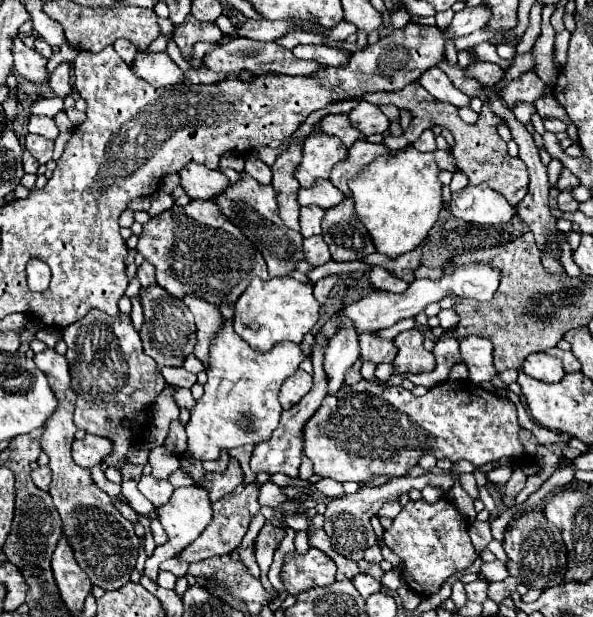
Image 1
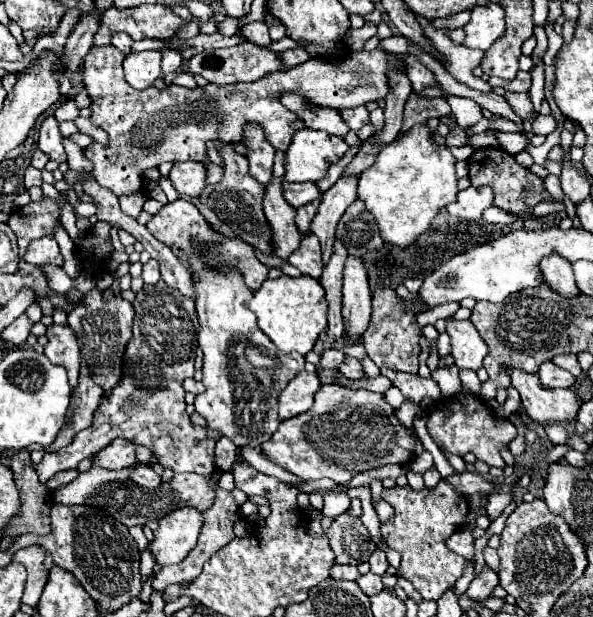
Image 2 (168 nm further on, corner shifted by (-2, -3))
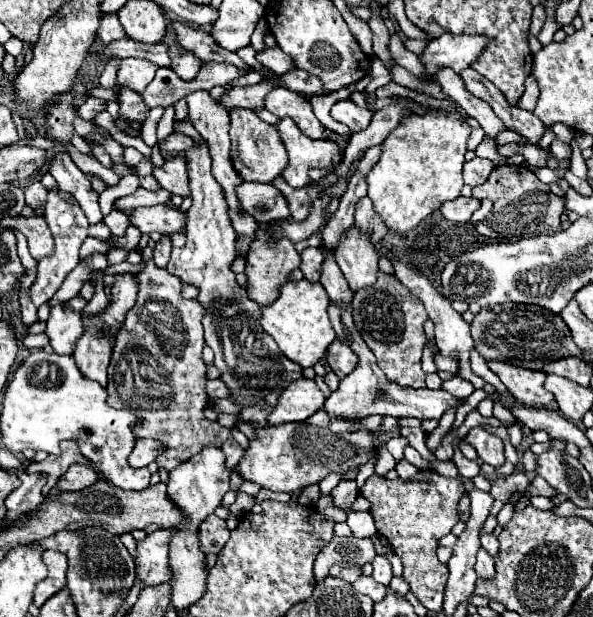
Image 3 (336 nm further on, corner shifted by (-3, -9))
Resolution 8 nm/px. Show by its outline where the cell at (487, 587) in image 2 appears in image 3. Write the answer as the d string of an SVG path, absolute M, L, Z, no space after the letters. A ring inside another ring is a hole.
M480 548L476 554L474 570L476 570L478 578L494 578L494 560L488 556L488 552L484 548Z

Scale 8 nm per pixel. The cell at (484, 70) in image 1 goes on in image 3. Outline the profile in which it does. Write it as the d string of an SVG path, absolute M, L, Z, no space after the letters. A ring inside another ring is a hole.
M528 76L528 78L526 78L526 90L524 90L522 98L516 102L516 106L532 112L532 110L534 110L536 100L538 100L538 84L534 82L534 78L532 78L532 76Z

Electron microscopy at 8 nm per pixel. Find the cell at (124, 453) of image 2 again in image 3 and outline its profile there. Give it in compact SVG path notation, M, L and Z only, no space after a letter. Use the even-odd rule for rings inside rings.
M146 438L146 440L136 440L136 446L134 450L130 452L130 466L134 468L142 468L142 466L148 466L150 462L156 460L156 456L162 452L162 444L158 440L152 440L152 438Z

